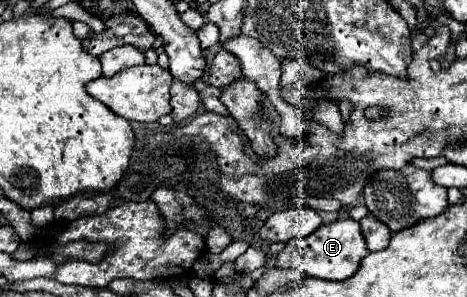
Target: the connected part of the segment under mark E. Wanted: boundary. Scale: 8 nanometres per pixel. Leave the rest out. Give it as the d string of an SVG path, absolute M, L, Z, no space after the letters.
M347 218L347 220L337 220L333 224L325 224L305 238L289 240L285 244L285 248L277 254L275 266L295 268L307 276L323 278L323 280L345 280L357 272L359 262L367 254L369 254L369 250L365 248L365 240L363 240L359 222Z

